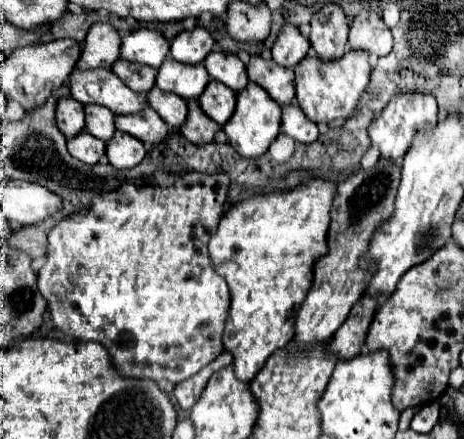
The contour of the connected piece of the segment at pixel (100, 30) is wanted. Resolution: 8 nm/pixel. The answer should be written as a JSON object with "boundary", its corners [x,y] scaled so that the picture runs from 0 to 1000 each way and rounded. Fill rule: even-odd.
{"boundary":[[[209,50],[188,73],[175,132],[166,137],[166,159],[209,159],[239,155],[256,137],[261,87],[256,73],[239,55]]]}

